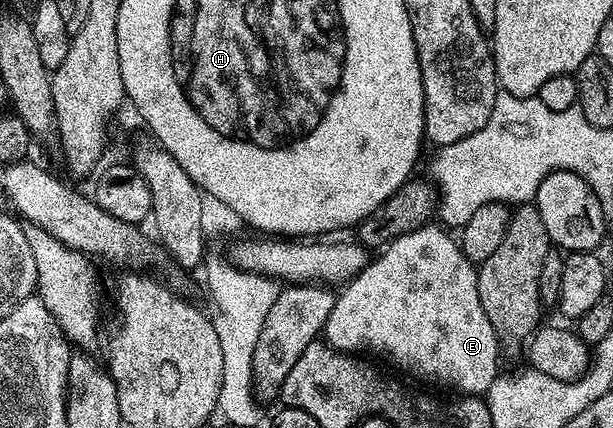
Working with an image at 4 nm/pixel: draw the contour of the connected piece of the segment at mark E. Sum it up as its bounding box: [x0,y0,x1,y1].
[323,223,501,396]

